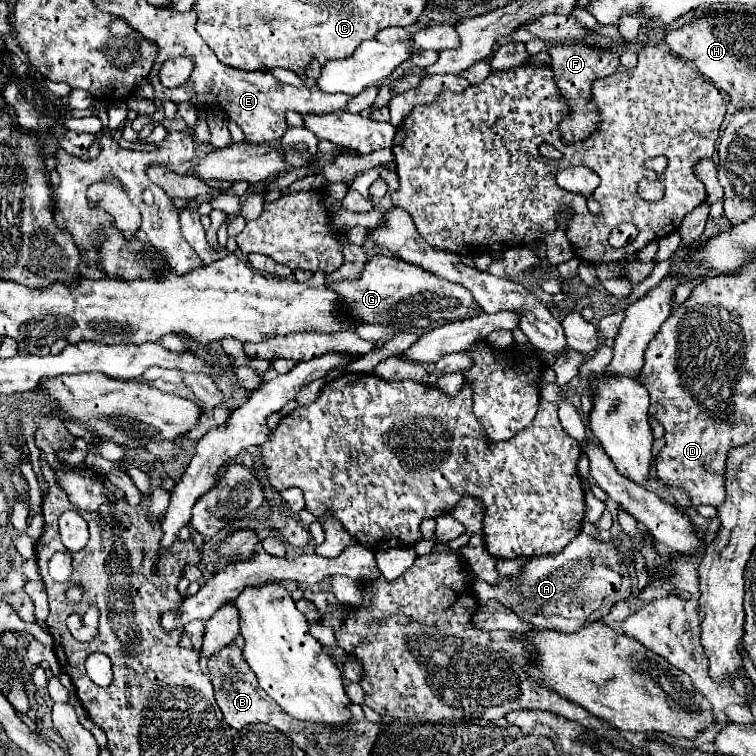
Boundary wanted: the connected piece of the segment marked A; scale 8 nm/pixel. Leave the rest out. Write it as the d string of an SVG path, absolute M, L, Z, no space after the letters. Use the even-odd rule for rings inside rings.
M581 532L565 546L565 550L541 558L529 558L523 574L515 580L503 578L499 586L489 586L485 580L475 582L473 594L477 600L499 600L523 622L529 622L535 628L577 632L583 626L607 616L615 602L627 600L631 594L631 578L613 544L599 542Z

